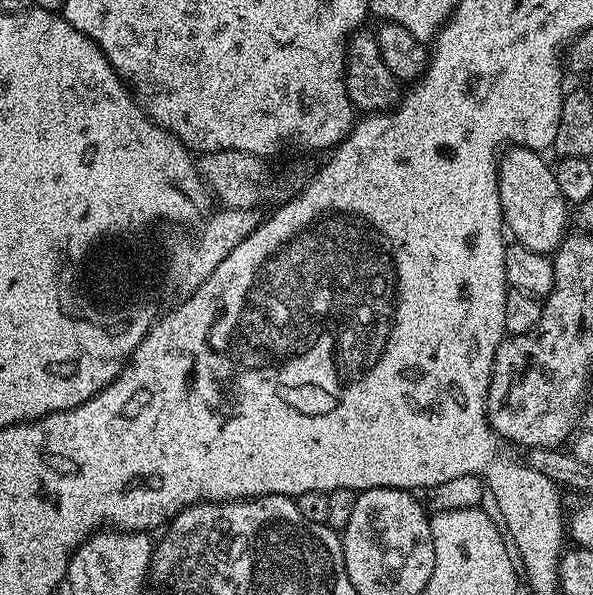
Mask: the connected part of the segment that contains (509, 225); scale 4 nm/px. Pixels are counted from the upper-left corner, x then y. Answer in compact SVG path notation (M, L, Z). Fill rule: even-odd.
M510 146L501 153L498 166L500 206L502 219L509 235L528 250L553 254L562 246L568 235L566 229L566 208L568 201L556 186L553 167L546 165L545 155L532 148Z

